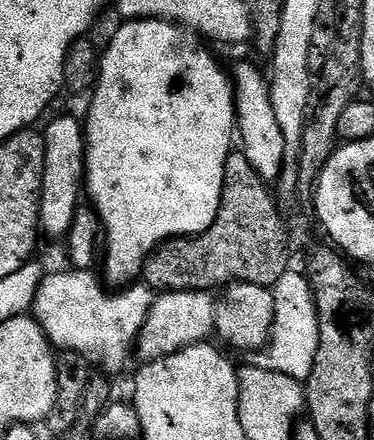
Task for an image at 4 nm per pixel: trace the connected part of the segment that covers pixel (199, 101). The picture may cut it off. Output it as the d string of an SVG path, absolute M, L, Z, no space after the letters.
M129 20L120 23L115 37L104 47L99 62L99 75L93 89L91 113L85 119L85 139L87 142L87 170L85 173L85 192L97 213L102 231L105 233L105 252L107 248L107 280L108 285L127 286L138 281L143 275L143 264L147 257L164 244L166 240L200 236L209 226L213 226L213 218L217 218L217 210L221 206L223 193L223 173L227 166L227 157L233 151L233 125L236 123L235 97L233 84L223 73L221 65L215 61L208 45L194 32L169 20Z

